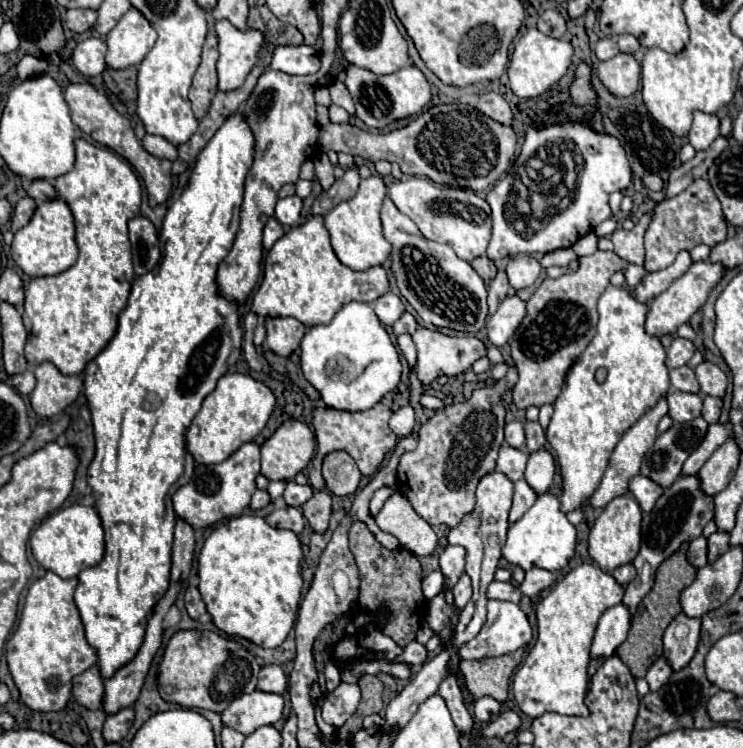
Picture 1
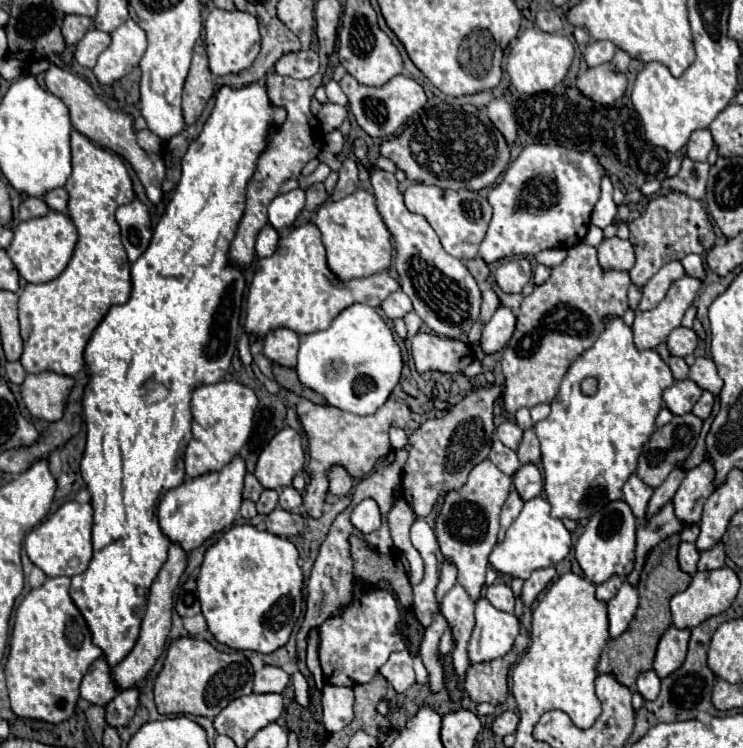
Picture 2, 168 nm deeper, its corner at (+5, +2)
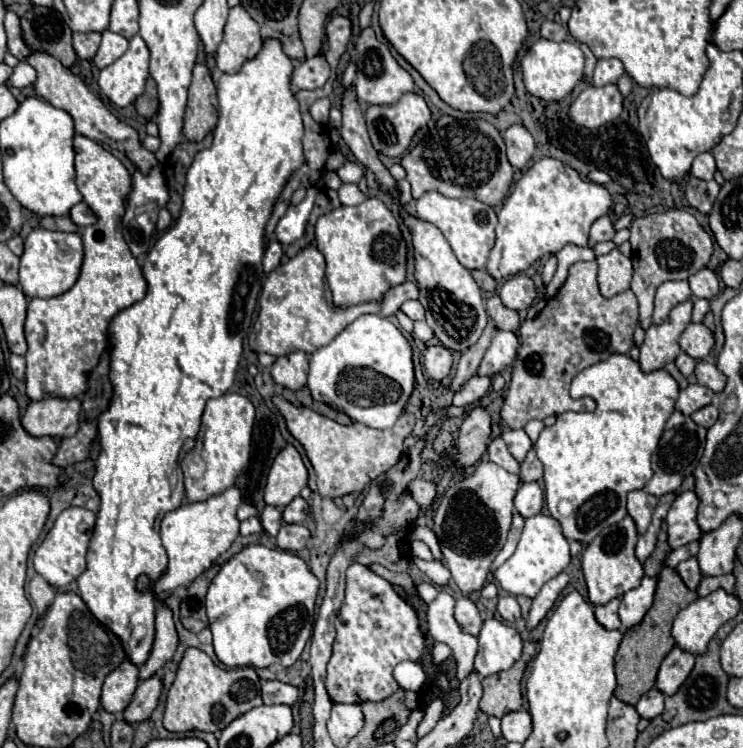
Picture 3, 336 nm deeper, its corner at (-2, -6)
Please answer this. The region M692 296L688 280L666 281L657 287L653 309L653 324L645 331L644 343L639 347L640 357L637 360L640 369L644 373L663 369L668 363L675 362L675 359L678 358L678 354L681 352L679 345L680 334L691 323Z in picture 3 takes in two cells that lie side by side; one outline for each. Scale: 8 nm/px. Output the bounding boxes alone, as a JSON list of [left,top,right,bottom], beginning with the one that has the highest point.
[[653,280,692,325],[637,300,693,373]]

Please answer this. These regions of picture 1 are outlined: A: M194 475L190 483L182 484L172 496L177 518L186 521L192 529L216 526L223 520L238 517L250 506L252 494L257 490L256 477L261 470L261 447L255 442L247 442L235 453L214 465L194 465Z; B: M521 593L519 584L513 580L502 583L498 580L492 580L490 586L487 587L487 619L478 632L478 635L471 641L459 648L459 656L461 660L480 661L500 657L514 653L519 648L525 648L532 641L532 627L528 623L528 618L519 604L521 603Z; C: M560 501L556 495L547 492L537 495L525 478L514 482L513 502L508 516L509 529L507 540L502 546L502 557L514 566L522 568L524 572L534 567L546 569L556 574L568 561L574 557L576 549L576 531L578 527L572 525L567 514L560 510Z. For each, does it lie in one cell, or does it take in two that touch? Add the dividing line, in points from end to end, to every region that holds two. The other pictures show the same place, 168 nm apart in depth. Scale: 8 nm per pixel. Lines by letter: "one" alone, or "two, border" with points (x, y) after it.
A: one
B: two, border (489, 599), (510, 600), (518, 604)
C: two, border (538, 495), (523, 515), (509, 525)

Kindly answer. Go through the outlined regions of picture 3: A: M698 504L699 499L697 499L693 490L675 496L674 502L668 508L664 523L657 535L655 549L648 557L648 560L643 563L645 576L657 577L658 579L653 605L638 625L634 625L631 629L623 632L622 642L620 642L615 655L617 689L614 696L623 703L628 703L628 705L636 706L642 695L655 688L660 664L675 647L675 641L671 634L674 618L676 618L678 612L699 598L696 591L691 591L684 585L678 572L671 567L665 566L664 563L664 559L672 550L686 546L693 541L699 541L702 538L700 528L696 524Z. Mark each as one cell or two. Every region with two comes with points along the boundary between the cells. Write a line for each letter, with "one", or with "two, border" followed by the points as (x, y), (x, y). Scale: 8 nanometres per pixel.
A: two, border (664, 524), (666, 528), (666, 542), (673, 549)

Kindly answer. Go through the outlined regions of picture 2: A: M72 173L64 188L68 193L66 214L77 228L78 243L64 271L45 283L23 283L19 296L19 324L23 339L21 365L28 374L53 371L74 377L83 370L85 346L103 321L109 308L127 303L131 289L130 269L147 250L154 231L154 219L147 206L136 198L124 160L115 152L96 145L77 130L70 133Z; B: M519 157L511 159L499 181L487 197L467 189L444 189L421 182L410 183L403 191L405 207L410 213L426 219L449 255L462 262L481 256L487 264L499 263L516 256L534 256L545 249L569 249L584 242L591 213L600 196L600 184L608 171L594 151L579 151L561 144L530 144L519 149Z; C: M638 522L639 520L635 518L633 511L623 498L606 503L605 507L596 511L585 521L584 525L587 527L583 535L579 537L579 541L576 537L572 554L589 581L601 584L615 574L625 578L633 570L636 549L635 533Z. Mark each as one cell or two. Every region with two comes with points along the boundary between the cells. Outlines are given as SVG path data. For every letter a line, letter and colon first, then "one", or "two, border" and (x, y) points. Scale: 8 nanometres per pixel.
A: two, border (136, 198), (122, 204), (115, 211), (115, 220), (119, 226), (119, 236), (130, 264)
B: two, border (486, 197), (486, 201), (491, 208), (491, 217), (484, 237), (478, 246), (478, 255)
C: one

